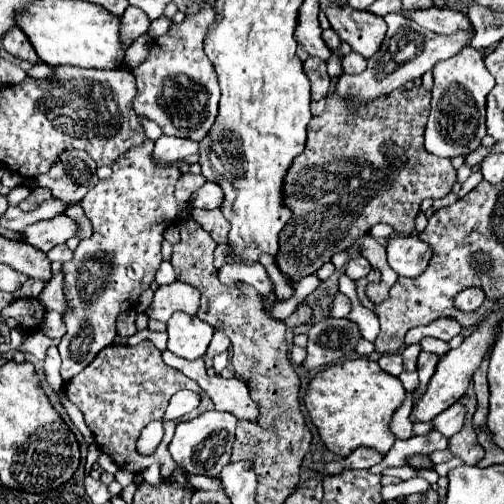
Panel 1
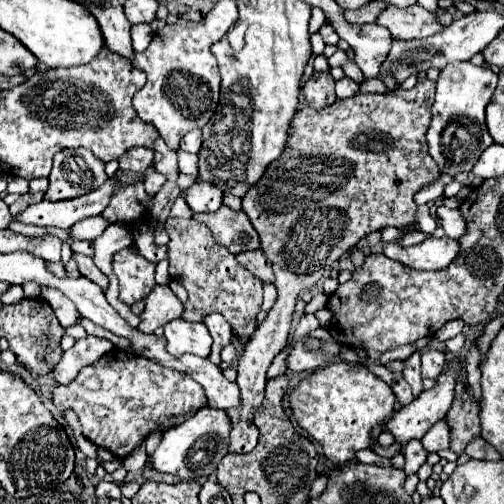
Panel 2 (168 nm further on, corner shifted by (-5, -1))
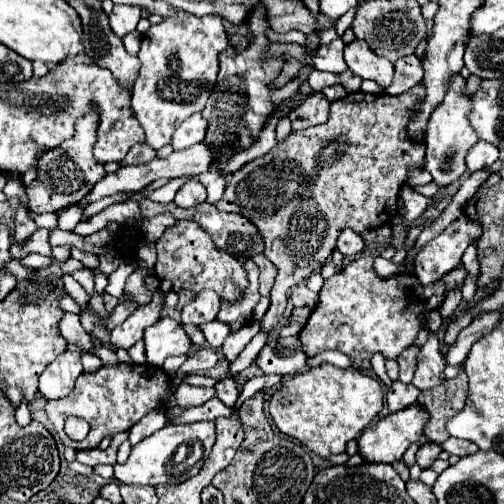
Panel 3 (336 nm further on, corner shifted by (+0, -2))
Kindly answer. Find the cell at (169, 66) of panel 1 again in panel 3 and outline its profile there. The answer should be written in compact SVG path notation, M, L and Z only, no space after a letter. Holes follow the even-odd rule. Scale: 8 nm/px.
M181 9L175 11L179 13L173 17L165 17L159 25L149 27L149 31L141 39L141 51L137 55L141 61L141 73L133 85L131 107L145 131L145 143L153 149L169 145L177 125L193 113L203 111L205 101L209 99L219 73L219 51L227 49L227 35L221 17L195 17Z

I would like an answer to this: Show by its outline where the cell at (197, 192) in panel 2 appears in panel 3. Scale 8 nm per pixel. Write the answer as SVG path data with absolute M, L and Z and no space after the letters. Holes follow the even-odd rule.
M189 179L187 183L181 185L181 189L177 191L173 203L179 205L179 207L193 207L197 203L203 203L207 199L207 193L205 193L205 187L195 181L195 179Z

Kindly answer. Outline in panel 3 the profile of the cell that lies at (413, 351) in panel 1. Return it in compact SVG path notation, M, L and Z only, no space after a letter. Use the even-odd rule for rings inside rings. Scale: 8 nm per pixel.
M395 381L385 395L385 405L389 407L389 413L397 413L401 409L411 407L417 401L417 395L419 389L415 385L405 385L401 381Z

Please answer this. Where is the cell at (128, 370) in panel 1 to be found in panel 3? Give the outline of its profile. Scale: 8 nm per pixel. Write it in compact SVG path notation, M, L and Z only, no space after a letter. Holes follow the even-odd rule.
M105 365L105 367L97 369L95 373L83 373L77 379L75 389L65 399L47 401L45 411L65 447L73 447L77 451L79 449L95 449L95 447L99 447L103 437L107 437L107 435L113 437L119 431L131 429L151 409L165 403L169 393L171 393L169 377L157 367L151 367L151 365ZM69 415L83 417L91 425L87 439L71 441L65 435L63 423Z

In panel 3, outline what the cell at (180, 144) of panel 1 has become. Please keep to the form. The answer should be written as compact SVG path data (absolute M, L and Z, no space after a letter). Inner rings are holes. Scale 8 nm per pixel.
M201 113L191 115L175 129L173 141L171 141L173 149L185 149L185 147L191 147L191 145L203 141L207 135L207 127L209 127L209 121Z

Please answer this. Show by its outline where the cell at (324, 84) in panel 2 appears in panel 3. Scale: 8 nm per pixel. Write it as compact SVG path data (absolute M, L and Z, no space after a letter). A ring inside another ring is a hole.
M311 93L303 99L303 103L289 113L293 131L301 131L329 119L329 101L321 93Z

